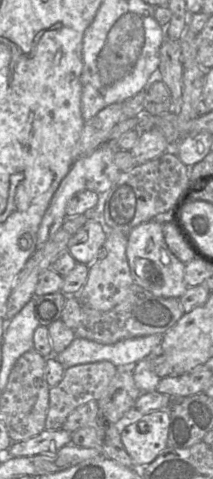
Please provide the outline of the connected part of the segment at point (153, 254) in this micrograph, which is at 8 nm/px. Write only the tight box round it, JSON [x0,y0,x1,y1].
[126,220,188,298]

